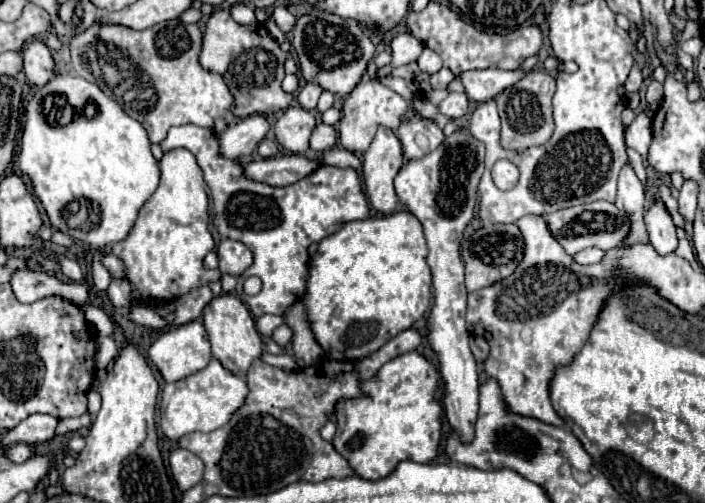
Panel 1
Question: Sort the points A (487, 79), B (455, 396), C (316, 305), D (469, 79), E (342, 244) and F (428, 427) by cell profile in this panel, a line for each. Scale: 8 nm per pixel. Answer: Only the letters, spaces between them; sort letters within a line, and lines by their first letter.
A D
B
C E
F

